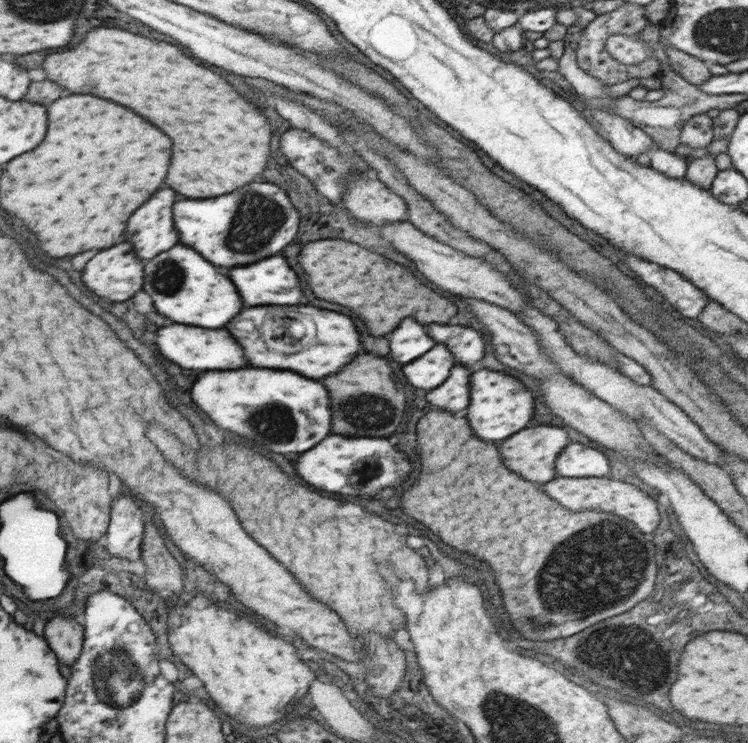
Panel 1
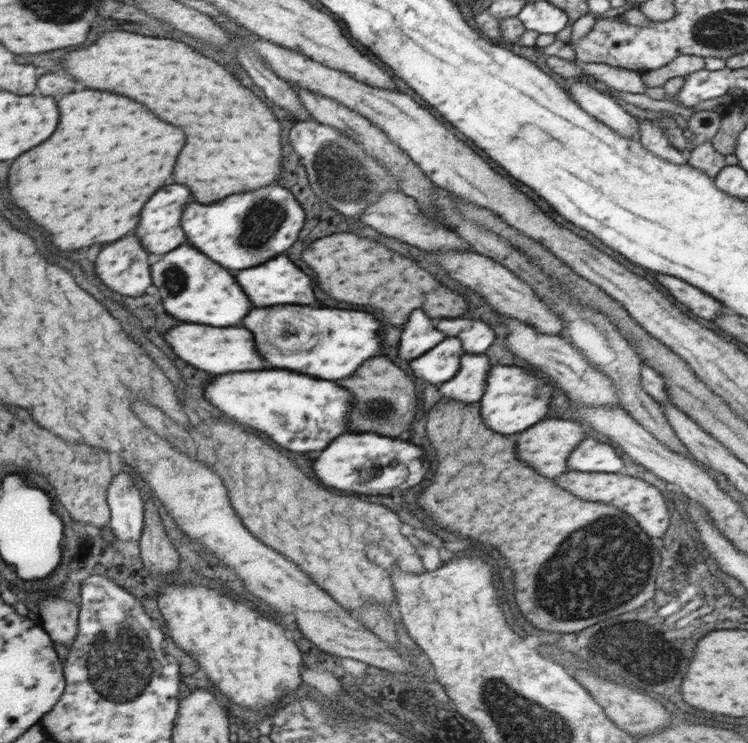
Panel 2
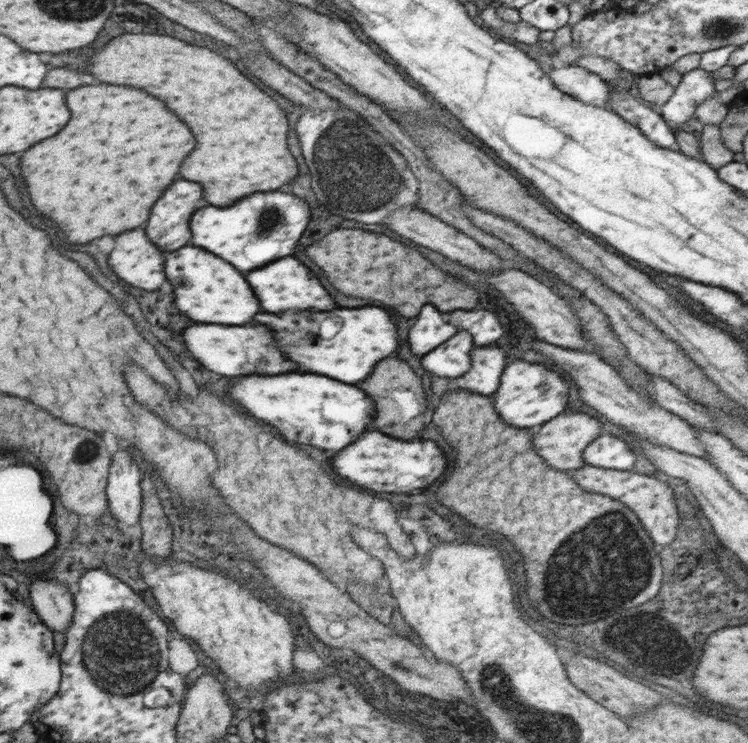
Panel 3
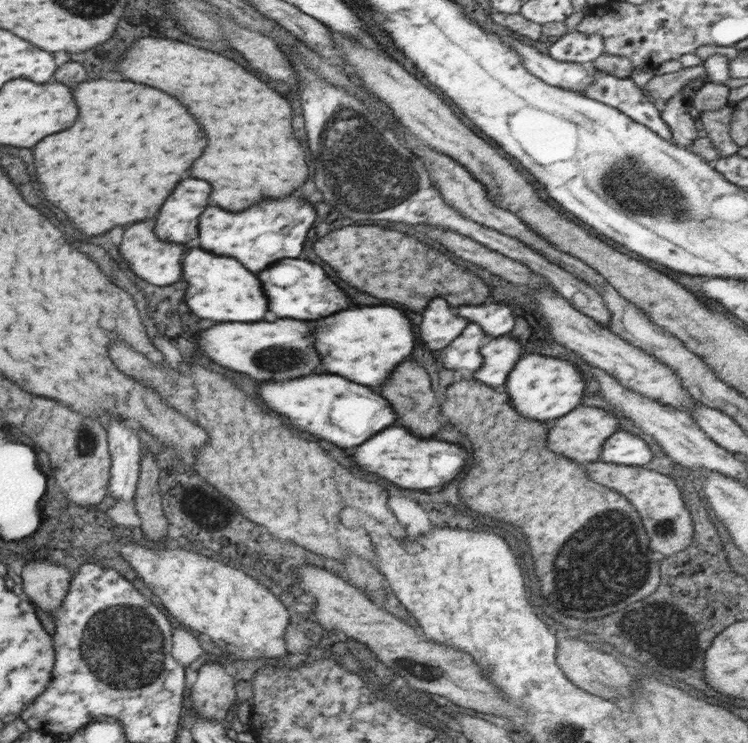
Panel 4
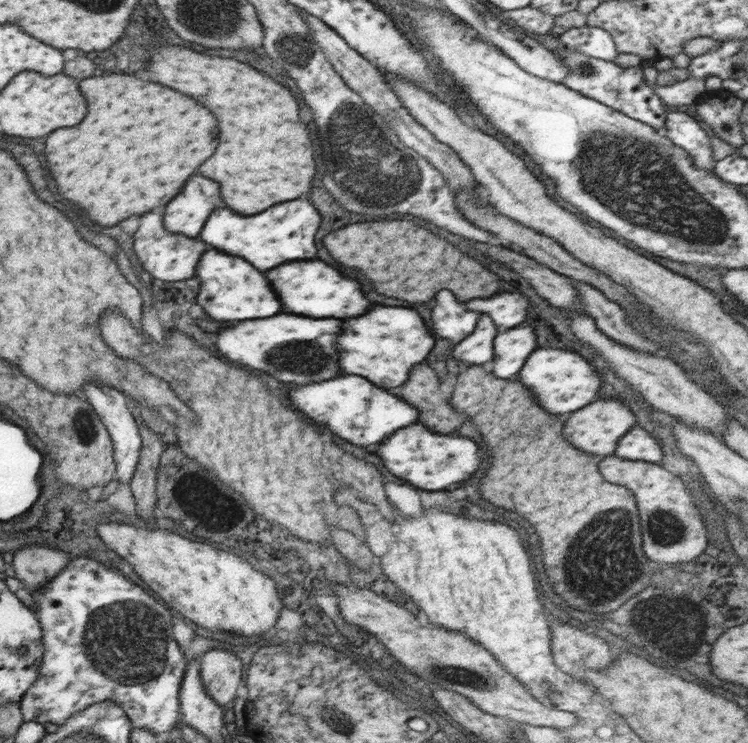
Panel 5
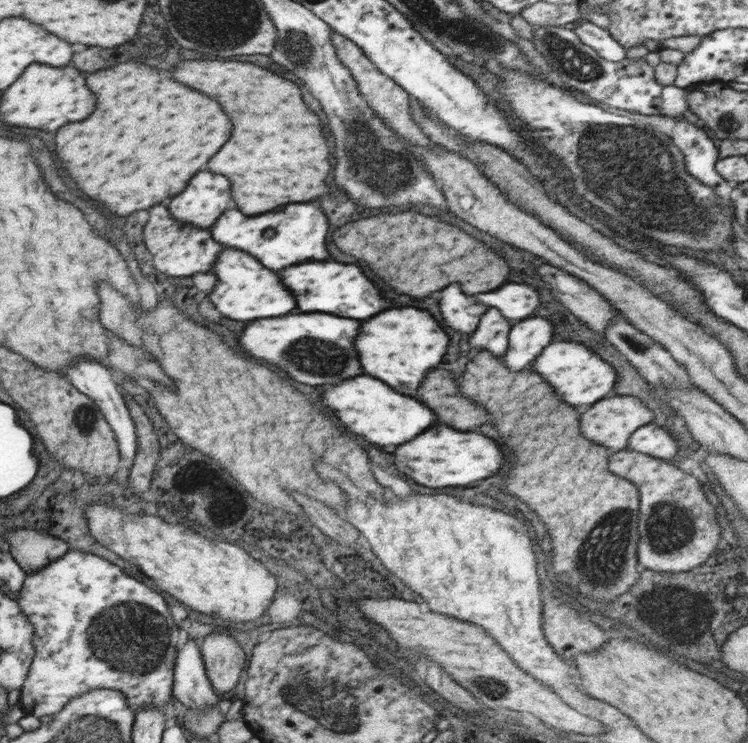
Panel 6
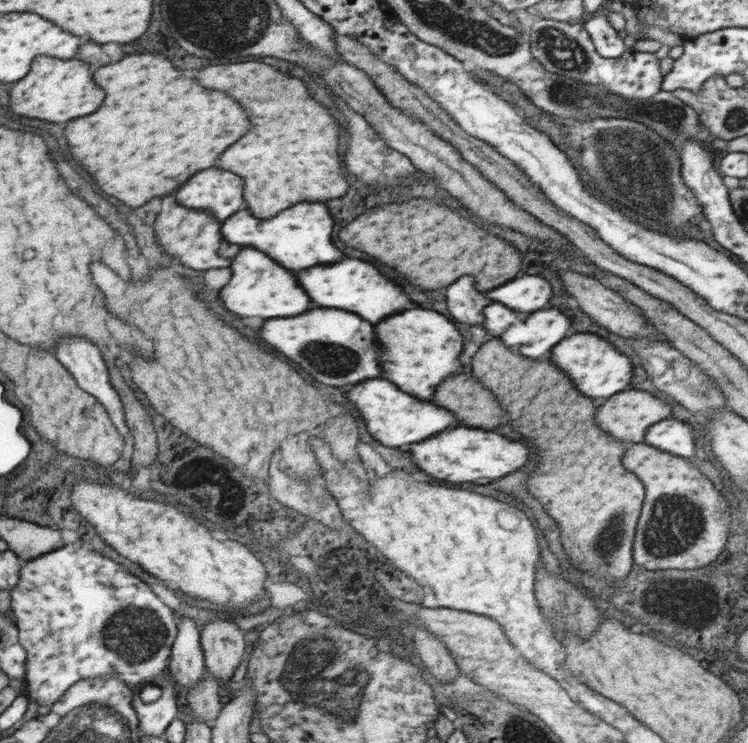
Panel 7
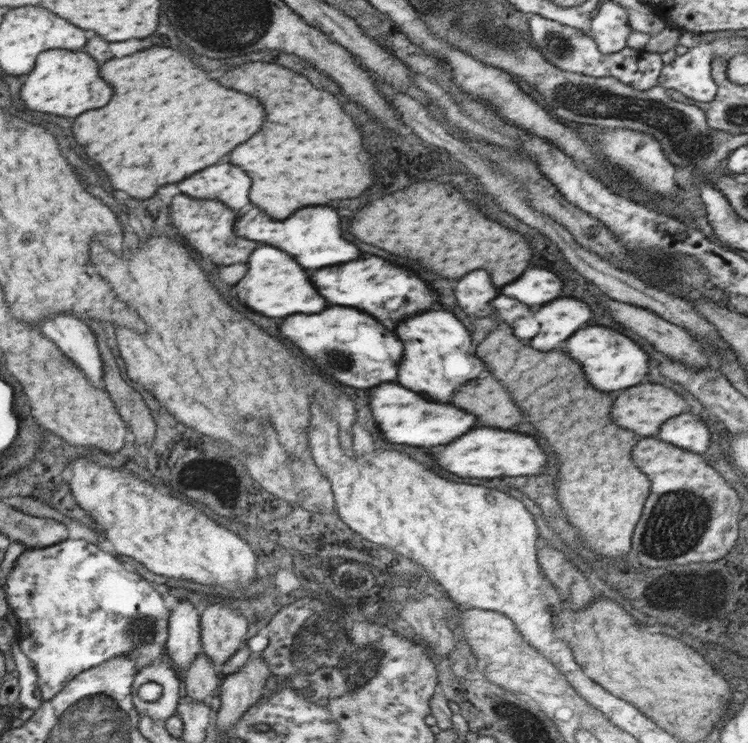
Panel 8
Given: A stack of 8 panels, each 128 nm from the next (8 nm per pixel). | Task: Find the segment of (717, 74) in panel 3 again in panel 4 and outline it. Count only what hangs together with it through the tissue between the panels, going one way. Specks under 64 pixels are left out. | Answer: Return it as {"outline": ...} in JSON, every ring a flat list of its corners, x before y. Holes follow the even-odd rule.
{"outline":[[692,81,670,97,665,109,661,111,662,120,669,126,672,138,679,147,690,146,698,139,696,121,690,115,692,96,689,94,693,94]]}

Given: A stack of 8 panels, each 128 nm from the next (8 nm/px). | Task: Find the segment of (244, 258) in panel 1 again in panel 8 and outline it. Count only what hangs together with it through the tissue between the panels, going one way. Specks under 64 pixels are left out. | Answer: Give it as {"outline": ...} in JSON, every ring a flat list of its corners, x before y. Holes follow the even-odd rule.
{"outline":[[306,206,282,222,270,218,262,210,256,210,256,214,252,214,252,216,248,212,248,214,240,216,240,226,236,226,236,230,240,230,240,236,244,236,244,238,250,238,256,242,266,240,266,244,294,254,294,258,304,268,324,268,324,266,332,266,332,264,350,262,356,256,360,256,358,246,344,238,342,230,340,230,340,216,330,206,324,206,324,208]]}

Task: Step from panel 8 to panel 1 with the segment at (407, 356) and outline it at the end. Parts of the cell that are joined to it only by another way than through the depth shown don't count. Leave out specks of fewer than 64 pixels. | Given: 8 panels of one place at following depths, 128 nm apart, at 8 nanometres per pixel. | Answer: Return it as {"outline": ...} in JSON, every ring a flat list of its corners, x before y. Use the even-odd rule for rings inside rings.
{"outline":[[256,306,244,310,236,322,228,322,226,326,240,338,240,344,246,350,248,362,260,368,280,368,294,370,308,378,324,378,328,374,340,372,348,362,352,362,362,352,360,330,354,320,346,314,322,310,314,306],[280,328,294,330,278,336],[260,340,266,348,260,348],[334,344,334,346,332,346],[324,348,324,350,320,350]]}

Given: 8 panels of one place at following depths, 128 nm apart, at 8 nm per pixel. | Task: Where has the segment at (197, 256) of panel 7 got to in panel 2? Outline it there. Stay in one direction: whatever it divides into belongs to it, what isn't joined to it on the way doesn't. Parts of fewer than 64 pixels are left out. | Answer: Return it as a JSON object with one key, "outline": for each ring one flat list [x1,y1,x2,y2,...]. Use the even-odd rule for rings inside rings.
{"outline":[[136,236,120,238,120,242,108,244,98,260,96,274,114,292,126,296,142,296,148,286,152,286,148,264,148,251]]}

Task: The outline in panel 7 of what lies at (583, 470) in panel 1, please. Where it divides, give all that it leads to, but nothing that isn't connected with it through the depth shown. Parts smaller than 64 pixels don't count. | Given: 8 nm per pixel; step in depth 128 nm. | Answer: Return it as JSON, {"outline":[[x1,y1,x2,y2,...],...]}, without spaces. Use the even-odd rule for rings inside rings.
{"outline":[[668,418,650,426,643,443,666,453,690,458,696,452,694,434,688,423]]}

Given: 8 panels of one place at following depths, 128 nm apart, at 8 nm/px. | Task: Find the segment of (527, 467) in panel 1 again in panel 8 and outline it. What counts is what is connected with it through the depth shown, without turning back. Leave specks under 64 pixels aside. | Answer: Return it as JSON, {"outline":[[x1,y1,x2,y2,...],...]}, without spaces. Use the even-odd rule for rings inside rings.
{"outline":[[641,382,639,385,622,390,622,394,618,394,618,398,613,401,613,410,610,418,616,425,628,429,639,438,648,438,658,435,660,426,670,418,682,415,688,408,686,400,672,390,666,388,662,384,652,384,650,382]]}

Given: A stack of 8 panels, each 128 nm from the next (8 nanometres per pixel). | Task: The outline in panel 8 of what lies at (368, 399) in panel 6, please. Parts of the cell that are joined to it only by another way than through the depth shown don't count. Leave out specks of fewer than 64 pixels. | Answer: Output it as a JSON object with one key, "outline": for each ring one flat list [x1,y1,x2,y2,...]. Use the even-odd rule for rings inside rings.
{"outline":[[380,384,372,390,370,394,370,408,374,422,384,434,386,440,396,442,396,444,412,444,412,446,438,446,438,444,448,444,468,430,476,428,476,416,468,414,456,406,450,404,438,404,438,402,428,402,420,398,416,392,402,388,398,384]]}

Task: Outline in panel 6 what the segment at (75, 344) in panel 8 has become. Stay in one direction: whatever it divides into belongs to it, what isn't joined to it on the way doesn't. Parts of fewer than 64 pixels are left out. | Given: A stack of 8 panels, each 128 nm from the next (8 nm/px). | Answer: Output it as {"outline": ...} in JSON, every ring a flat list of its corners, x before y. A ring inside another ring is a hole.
{"outline":[[80,358,80,362,72,362,72,370,68,370,68,376,72,380,72,386,82,390,84,395,94,400,98,404,98,408,106,416,107,422,111,425,111,429,116,433,116,439,120,444,120,454,124,458,134,458,136,453,136,428,130,420,131,414,128,414,129,408,124,404,122,394,118,392,116,384,110,378,109,368,106,364,101,363,99,360,86,360]]}

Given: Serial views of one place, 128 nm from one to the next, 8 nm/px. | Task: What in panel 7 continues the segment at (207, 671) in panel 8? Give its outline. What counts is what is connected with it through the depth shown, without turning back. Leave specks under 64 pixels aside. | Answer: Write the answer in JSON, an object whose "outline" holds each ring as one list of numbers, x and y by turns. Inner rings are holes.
{"outline":[[206,671,204,679,196,687,185,692,187,704,189,705,191,720,214,722,224,704,220,702,221,695,218,695,218,688,221,682]]}

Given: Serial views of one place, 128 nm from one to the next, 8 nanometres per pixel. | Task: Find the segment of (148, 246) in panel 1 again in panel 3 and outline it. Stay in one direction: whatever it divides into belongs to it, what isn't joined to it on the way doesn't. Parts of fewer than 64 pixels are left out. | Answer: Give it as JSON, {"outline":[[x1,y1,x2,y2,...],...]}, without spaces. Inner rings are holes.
{"outline":[[178,180,176,186,170,186,164,192,164,198,160,198,160,202,156,202,156,210,152,210,152,222,148,222,148,226,144,230,148,230,148,234,152,234,152,242,155,243,160,250,175,251,182,249,184,245,190,244,190,218,192,214,206,206,208,202,204,200,204,190,198,182,190,182,190,180]]}

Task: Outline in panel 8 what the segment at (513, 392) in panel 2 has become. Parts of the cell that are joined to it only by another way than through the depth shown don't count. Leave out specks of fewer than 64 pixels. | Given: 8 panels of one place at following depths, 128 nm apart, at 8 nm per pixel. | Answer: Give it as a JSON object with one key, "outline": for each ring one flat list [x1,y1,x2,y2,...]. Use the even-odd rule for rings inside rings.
{"outline":[[600,325,584,326,563,344,563,350,584,367,591,386,601,392,610,393,639,385,649,374,648,353,632,338,612,328]]}

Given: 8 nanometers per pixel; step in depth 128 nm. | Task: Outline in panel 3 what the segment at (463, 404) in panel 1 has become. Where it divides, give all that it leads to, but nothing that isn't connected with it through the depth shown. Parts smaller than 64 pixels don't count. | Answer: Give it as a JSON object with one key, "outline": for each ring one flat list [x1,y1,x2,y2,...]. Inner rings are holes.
{"outline":[[498,345,474,347,470,354,472,368,456,378,455,389,468,389,483,396,492,395,500,386,501,377,509,363,506,351]]}

